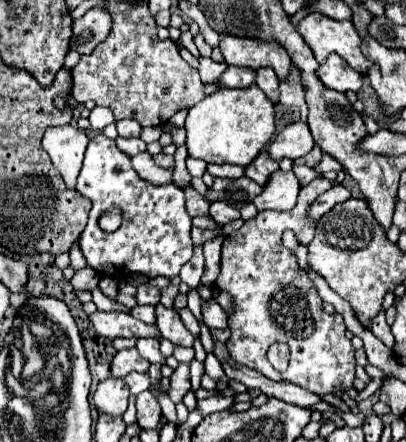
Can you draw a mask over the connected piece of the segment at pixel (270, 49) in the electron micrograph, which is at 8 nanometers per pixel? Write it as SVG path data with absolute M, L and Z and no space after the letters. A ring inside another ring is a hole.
M221 35L219 49L229 65L239 67L273 67L279 79L289 75L291 59L279 43L261 43L261 39L237 39L235 35Z

